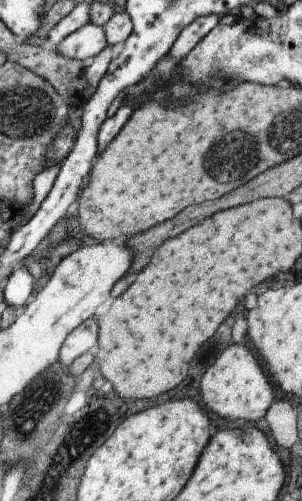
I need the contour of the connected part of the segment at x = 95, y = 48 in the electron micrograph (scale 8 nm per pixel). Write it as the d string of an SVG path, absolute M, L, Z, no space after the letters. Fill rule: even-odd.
M87 23L80 26L74 33L68 34L54 48L64 57L85 62L99 55L105 45L102 27Z

